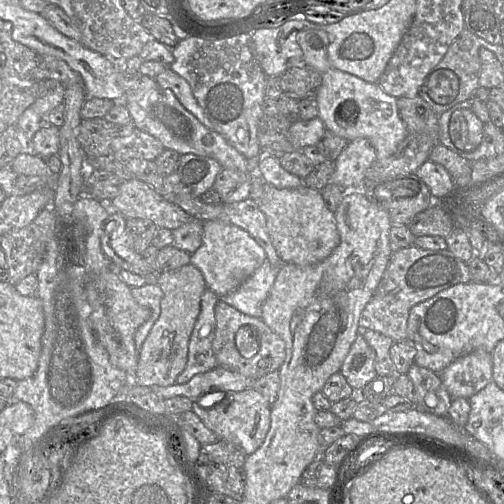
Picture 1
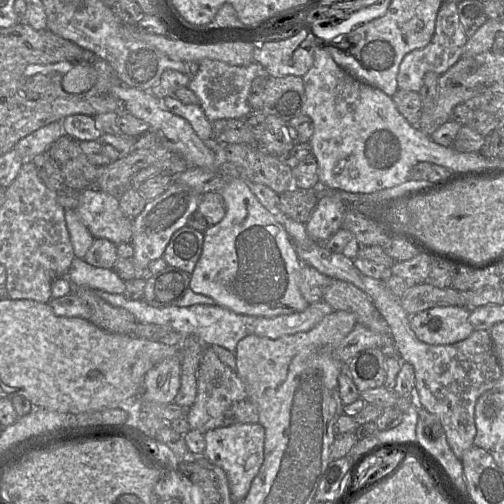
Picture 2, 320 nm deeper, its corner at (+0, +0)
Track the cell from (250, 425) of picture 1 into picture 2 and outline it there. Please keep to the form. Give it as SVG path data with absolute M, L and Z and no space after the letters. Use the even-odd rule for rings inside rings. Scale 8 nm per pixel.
M260 423L233 424L209 430L204 434L204 438L206 443L204 457L225 471L233 502L241 501L247 495L252 480L263 464L264 427Z

